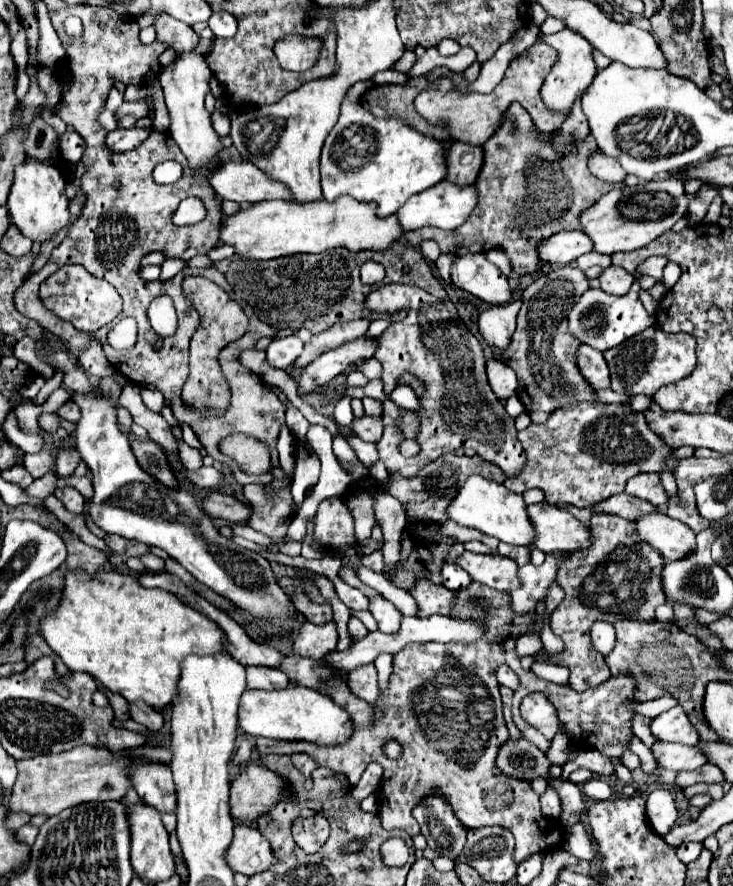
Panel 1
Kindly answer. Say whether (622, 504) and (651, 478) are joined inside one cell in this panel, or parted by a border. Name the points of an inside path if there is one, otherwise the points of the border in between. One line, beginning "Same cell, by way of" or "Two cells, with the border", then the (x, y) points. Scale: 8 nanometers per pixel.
Two cells, with the border (625, 492), (661, 508)

